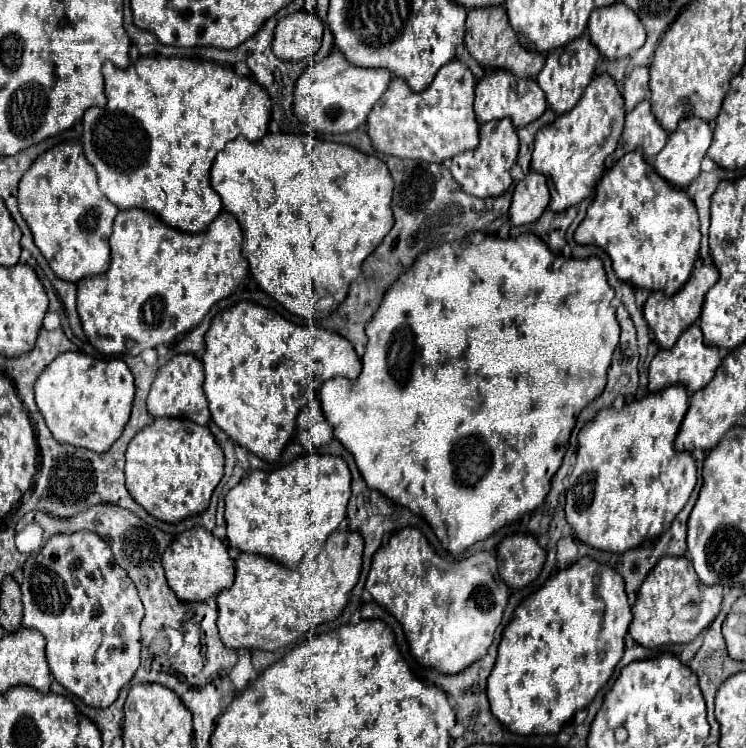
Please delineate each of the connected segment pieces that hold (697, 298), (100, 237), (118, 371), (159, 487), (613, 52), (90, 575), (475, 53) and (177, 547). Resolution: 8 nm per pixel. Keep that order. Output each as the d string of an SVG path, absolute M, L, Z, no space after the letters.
M700 265L692 271L688 283L672 297L666 297L662 291L652 291L648 295L648 301L644 303L644 311L646 311L646 321L648 321L648 327L650 331L654 333L656 341L662 345L662 347L672 347L676 343L676 339L680 337L680 333L684 329L688 329L692 323L698 321L700 317L700 309L702 309L702 301L704 301L704 295L706 291L718 281L718 269L716 265Z
M66 141L66 143L60 143L60 145L44 151L40 157L36 157L36 161L30 165L28 173L24 173L24 177L20 179L18 209L26 217L26 223L34 235L36 247L48 259L52 271L58 277L78 283L82 277L106 273L106 269L110 265L108 239L112 233L112 221L118 213L118 207L100 193L96 171L88 163L80 143Z
M76 351L58 355L38 377L34 391L36 405L60 443L102 453L110 449L128 423L134 399L134 379L122 359L94 359Z
M162 417L154 419L130 441L126 451L126 487L136 503L140 503L148 513L166 523L178 523L190 515L202 513L212 497L212 491L224 475L224 453L216 443L208 427L200 427L188 419Z
M620 1L592 11L588 19L588 35L608 59L630 57L646 41L642 21Z
M78 531L78 533L72 533L72 535L70 533L62 533L62 535L52 537L50 541L46 541L46 545L42 547L42 551L38 555L26 559L24 581L22 581L22 603L24 603L24 621L22 623L26 627L32 627L32 629L40 631L46 637L46 659L48 659L52 677L62 687L66 687L70 693L80 697L90 707L108 707L108 705L112 705L116 701L120 689L134 677L134 673L136 673L136 669L140 665L140 627L138 625L140 625L140 621L144 617L144 607L142 607L142 601L138 597L136 585L130 581L128 573L124 573L124 569L120 569L114 563L112 551L106 545L106 541L102 541L102 537L92 533L92 531Z
M502 5L494 7L474 7L468 9L468 19L466 19L466 37L464 45L468 53L482 65L482 67L492 67L492 69L508 69L516 77L536 77L544 65L544 55L536 51L524 49L516 35L512 33L512 27L508 23L506 9Z
M194 527L180 533L164 551L162 567L170 589L182 601L206 601L212 595L218 595L222 589L234 581L234 561L228 555L228 545L216 539L204 527Z

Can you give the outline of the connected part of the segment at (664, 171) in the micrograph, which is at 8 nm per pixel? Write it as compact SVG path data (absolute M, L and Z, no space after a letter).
M686 117L684 121L680 121L676 131L670 133L666 147L656 155L654 167L668 183L672 183L676 187L688 187L700 175L700 165L702 165L702 159L704 159L710 143L712 143L712 129L710 129L708 121L704 121L700 117Z

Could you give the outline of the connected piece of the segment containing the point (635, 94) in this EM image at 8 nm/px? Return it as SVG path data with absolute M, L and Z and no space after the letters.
M634 67L622 85L626 111L648 97L648 67Z

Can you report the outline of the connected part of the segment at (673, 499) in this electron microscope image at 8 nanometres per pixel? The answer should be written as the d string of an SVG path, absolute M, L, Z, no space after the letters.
M672 385L660 393L646 393L642 399L634 399L622 409L600 409L596 417L580 429L578 461L570 477L570 487L566 489L566 521L582 543L608 553L624 553L664 533L684 509L696 485L696 463L692 453L674 447L686 407L688 391L684 385Z

